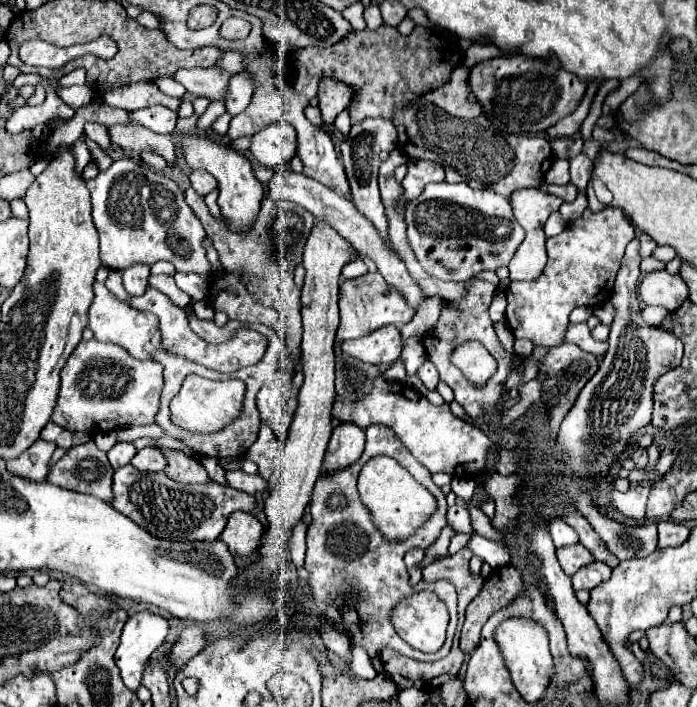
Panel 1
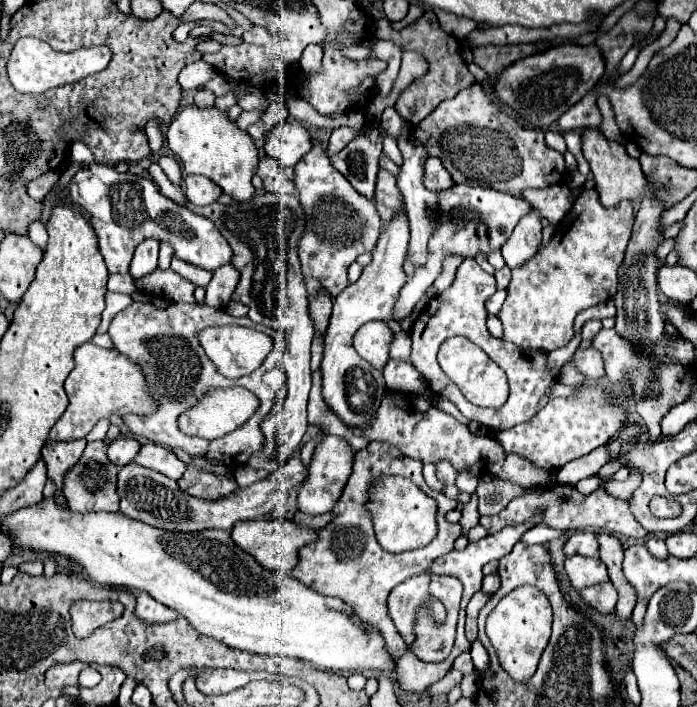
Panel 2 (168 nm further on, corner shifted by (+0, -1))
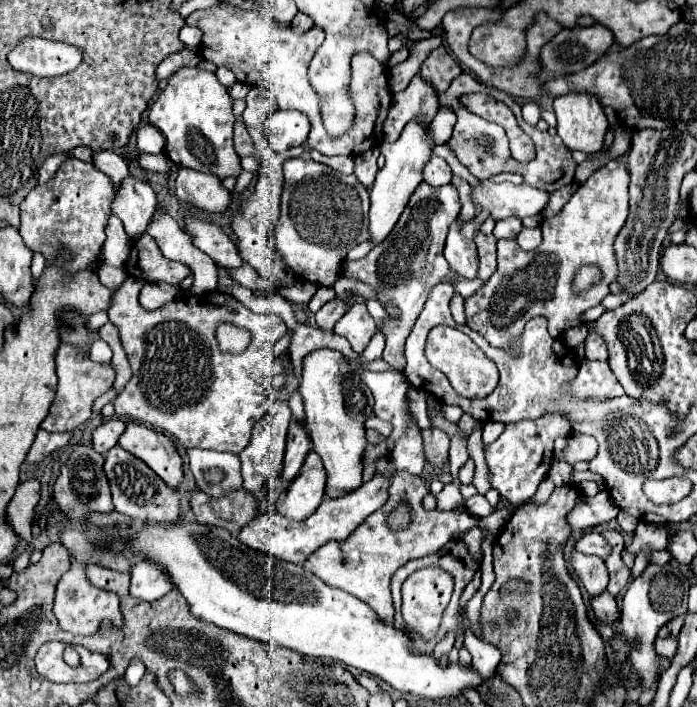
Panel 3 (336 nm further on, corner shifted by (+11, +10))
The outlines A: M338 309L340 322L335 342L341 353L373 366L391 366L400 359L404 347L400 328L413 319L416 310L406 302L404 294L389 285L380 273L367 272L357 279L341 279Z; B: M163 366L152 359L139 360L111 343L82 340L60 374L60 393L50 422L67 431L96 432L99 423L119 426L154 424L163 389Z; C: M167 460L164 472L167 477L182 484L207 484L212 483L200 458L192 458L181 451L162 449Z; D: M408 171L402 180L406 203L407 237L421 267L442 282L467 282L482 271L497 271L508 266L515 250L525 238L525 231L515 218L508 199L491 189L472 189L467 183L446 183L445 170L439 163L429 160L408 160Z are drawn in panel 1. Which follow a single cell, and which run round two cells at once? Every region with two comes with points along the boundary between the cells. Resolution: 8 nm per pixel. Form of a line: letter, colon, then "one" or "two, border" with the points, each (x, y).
A: two, border (399, 328), (392, 323), (384, 324), (362, 336), (351, 337), (340, 347)
B: one
C: one
D: two, border (443, 181), (429, 183), (417, 196), (406, 203)

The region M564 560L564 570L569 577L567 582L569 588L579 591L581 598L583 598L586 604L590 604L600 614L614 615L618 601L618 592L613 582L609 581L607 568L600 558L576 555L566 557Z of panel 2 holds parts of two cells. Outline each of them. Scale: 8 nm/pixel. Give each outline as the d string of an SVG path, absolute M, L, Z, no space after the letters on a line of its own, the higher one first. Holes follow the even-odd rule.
M576 555L566 557L564 560L564 570L569 577L567 584L573 590L579 591L587 585L604 582L609 578L607 568L599 557Z
M606 580L597 584L587 585L580 589L581 598L593 609L603 615L614 615L618 601L618 592L613 582Z

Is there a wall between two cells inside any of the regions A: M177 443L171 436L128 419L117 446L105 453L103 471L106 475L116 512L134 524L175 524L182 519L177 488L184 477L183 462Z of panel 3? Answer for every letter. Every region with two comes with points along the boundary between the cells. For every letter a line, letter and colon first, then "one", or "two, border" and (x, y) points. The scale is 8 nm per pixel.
A: two, border (117, 446), (121, 446), (139, 458), (169, 487), (176, 490)

